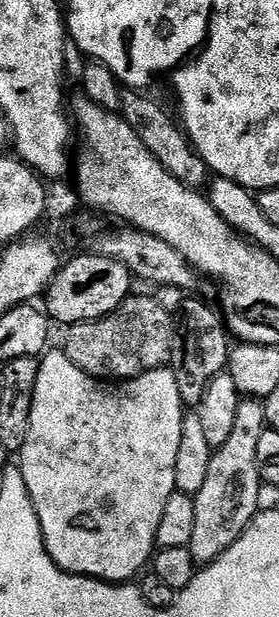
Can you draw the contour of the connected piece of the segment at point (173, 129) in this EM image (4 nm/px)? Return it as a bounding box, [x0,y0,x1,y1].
[120,91,210,190]

